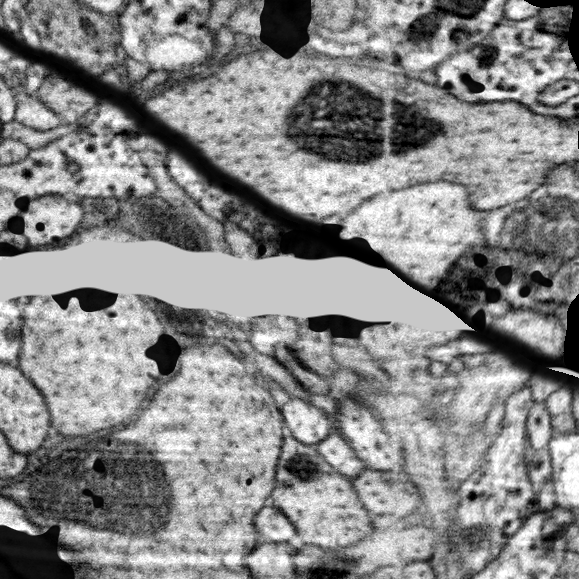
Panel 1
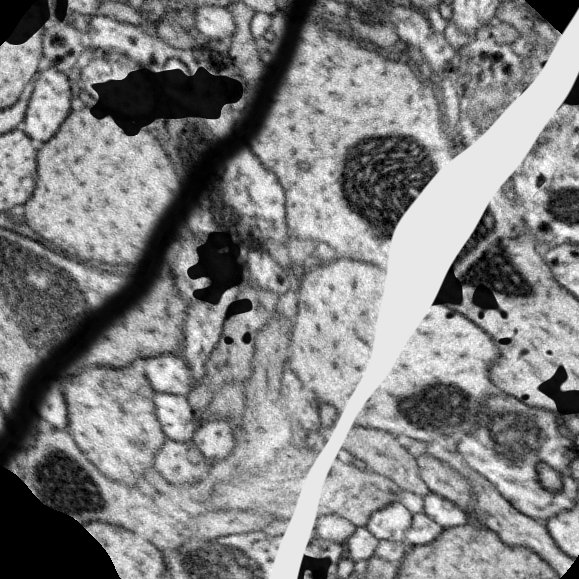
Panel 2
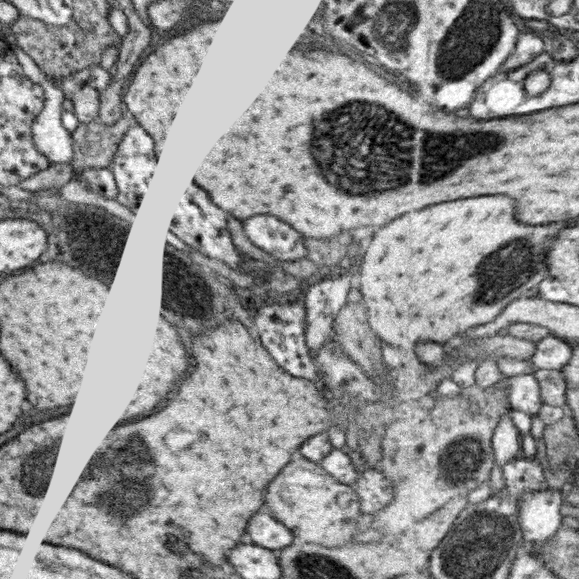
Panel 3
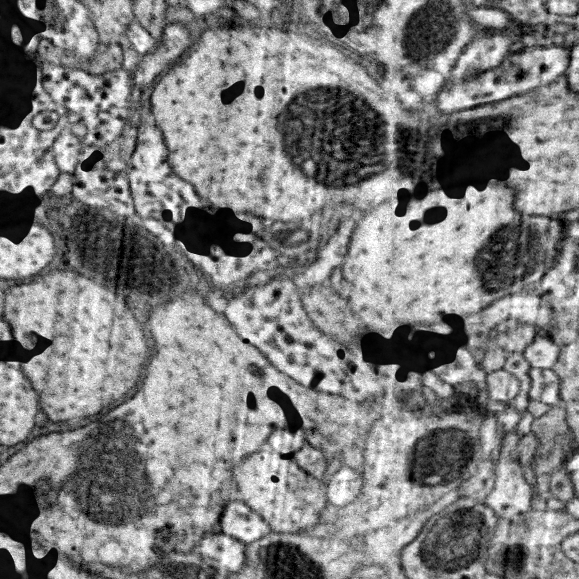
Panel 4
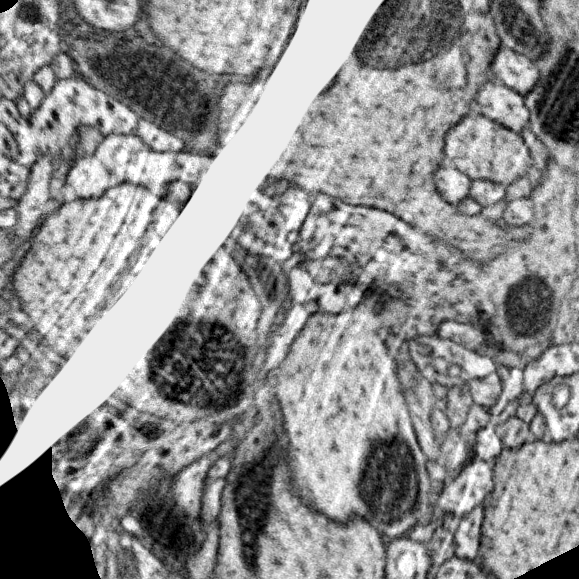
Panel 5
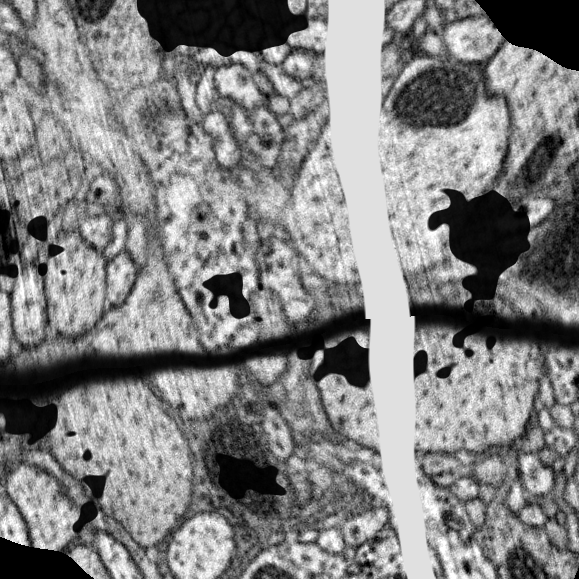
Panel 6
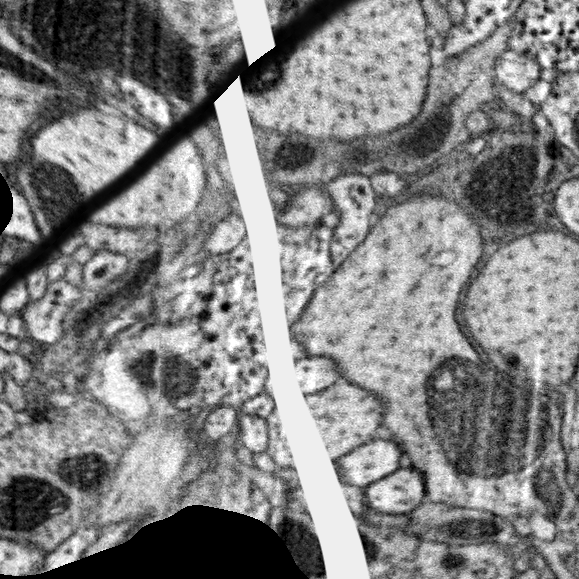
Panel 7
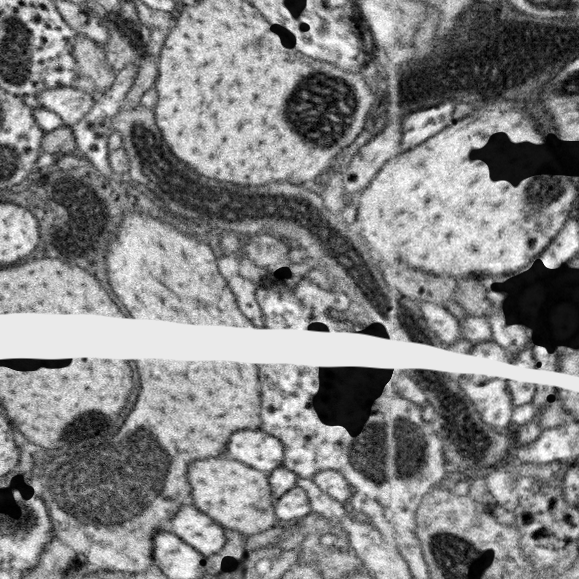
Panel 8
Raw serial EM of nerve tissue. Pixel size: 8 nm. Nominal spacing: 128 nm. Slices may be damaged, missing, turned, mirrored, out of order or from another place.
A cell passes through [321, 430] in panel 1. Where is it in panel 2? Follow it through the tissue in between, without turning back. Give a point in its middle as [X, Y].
[168, 374]

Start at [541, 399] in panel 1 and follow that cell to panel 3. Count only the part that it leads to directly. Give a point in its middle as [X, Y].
[524, 391]

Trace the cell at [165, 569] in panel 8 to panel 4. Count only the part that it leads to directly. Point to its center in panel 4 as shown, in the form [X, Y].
[221, 552]

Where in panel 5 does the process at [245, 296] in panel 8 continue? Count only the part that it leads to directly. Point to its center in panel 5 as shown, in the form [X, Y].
[261, 224]

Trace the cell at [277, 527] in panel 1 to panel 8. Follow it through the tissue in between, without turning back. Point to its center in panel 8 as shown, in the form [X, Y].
[200, 533]

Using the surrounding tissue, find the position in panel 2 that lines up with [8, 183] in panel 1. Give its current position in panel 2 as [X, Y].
[116, 35]

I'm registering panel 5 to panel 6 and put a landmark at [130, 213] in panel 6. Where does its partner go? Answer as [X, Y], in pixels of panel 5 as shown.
[482, 220]

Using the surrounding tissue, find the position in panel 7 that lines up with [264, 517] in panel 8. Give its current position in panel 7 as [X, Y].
[283, 449]

